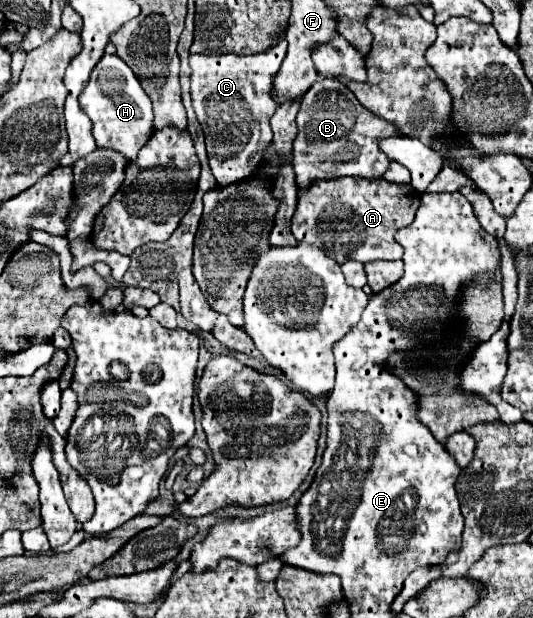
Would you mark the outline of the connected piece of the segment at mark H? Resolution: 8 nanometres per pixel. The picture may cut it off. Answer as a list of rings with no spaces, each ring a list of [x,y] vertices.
[[[104,55],[96,69],[90,75],[86,89],[80,95],[82,109],[92,119],[94,139],[98,147],[114,149],[126,155],[130,161],[136,159],[138,149],[146,145],[146,141],[154,133],[154,115],[152,101],[146,91],[140,87],[140,81],[132,73],[132,69],[118,55]]]

